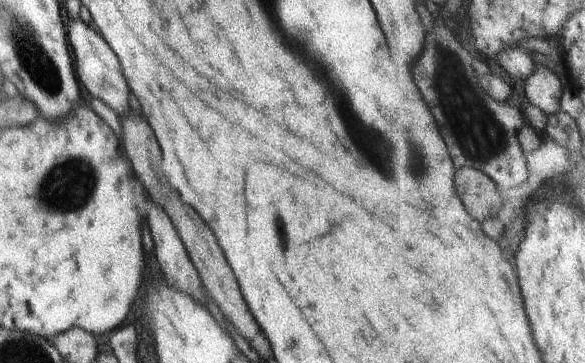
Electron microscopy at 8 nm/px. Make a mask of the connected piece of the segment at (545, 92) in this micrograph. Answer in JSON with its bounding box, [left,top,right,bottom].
[526,65,565,116]

